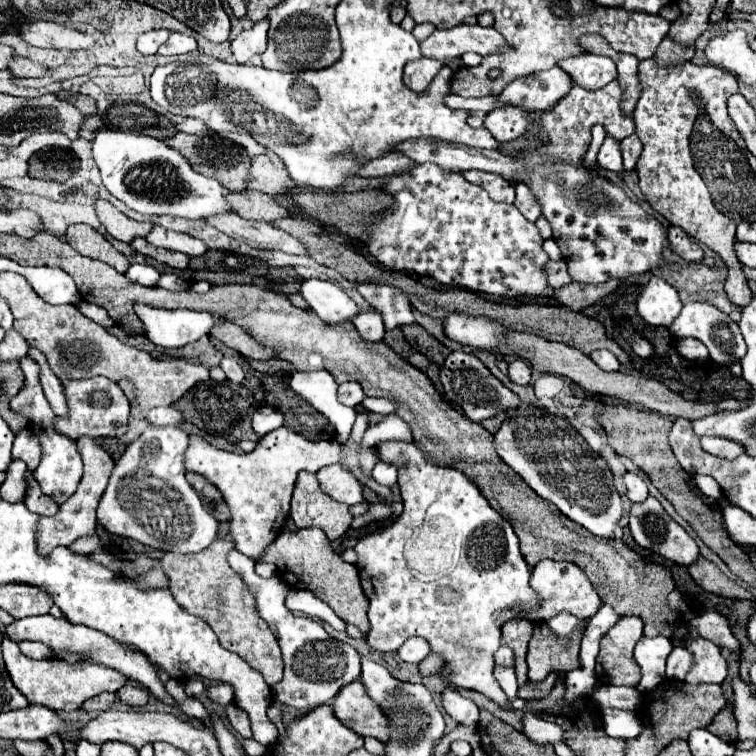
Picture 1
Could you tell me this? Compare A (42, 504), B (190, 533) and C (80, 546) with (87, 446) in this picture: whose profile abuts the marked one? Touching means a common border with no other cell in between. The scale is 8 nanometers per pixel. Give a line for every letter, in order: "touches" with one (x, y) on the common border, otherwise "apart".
A: touches (51, 515)
B: touches (102, 493)
C: touches (80, 537)

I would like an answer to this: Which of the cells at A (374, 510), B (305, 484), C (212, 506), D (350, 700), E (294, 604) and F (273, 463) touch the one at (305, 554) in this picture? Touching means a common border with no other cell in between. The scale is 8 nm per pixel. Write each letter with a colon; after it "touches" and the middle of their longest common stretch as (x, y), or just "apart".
A: apart
B: touches (318, 528)
C: apart
D: apart
E: touches (322, 602)
F: touches (269, 544)

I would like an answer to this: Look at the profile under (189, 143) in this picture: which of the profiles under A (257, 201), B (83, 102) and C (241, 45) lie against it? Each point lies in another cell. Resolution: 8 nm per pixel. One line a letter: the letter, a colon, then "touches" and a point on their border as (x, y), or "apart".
A: touches (237, 191)
B: apart
C: apart

